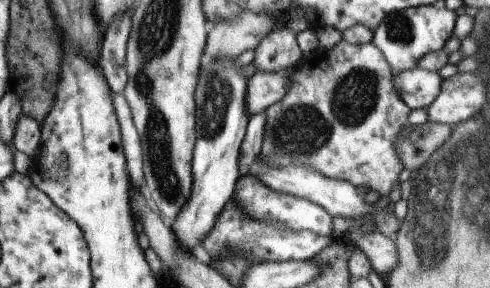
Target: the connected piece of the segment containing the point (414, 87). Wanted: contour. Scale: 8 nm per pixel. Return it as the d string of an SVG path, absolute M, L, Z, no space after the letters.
M411 68L395 74L396 94L410 108L426 109L438 96L442 78L436 72L424 68Z

